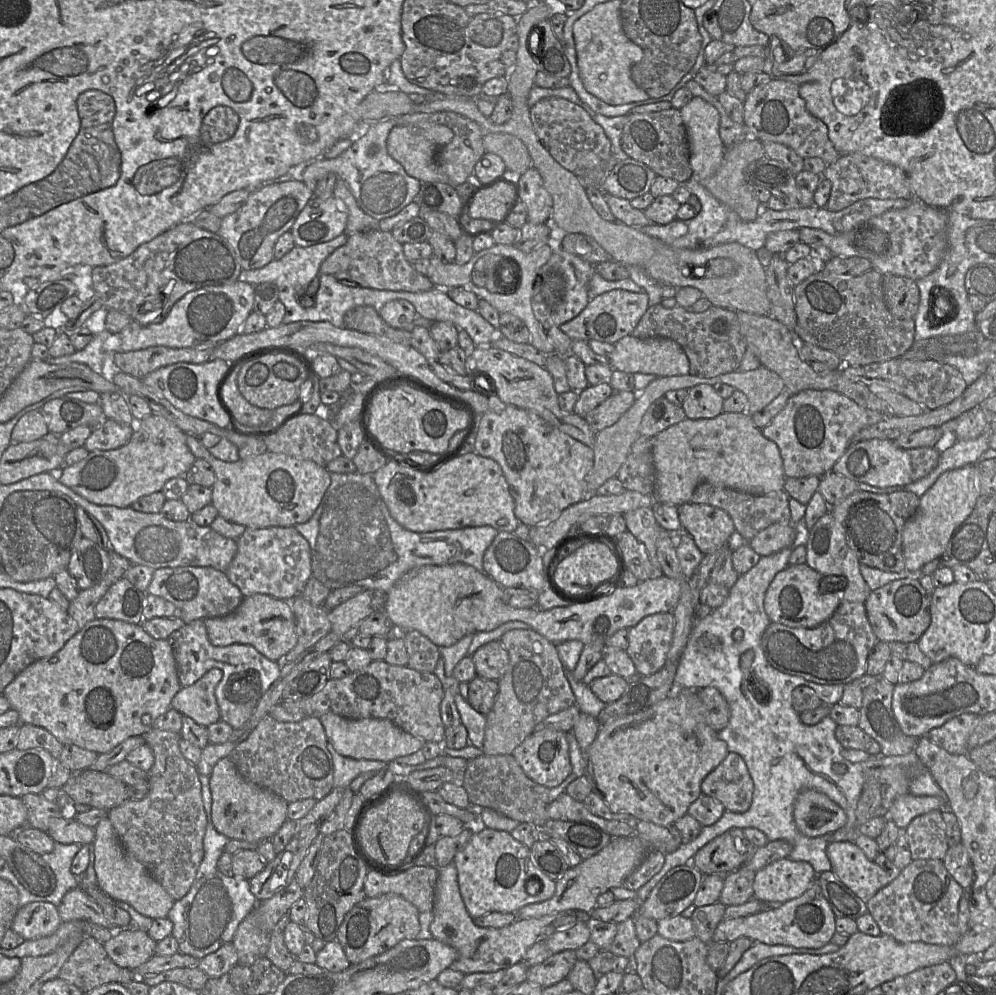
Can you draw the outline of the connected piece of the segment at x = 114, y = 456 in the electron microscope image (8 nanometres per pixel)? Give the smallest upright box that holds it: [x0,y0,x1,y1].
[60,414,195,508]

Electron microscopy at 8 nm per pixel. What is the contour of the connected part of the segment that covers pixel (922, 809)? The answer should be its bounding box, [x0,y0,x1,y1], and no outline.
[886,792,947,829]

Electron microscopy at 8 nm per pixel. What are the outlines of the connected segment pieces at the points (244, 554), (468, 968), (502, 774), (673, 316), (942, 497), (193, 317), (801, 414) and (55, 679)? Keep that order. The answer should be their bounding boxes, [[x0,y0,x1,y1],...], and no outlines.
[[224,526,312,601],[430,862,563,974],[462,755,549,829],[631,304,747,378],[903,464,979,571],[120,280,254,352],[761,390,893,478],[3,619,180,754]]

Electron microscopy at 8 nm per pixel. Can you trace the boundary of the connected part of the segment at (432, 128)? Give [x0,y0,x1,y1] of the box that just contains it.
[386,123,453,182]

